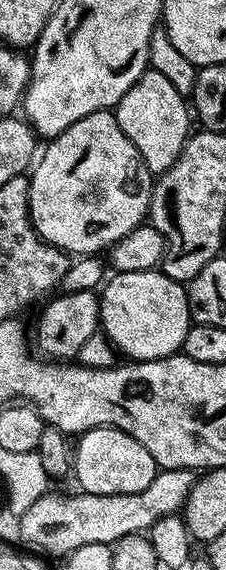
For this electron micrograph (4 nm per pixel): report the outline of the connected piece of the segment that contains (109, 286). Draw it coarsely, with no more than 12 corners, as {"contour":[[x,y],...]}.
{"contour":[[161,270],[101,285],[98,318],[127,361],[181,349],[186,288]]}

